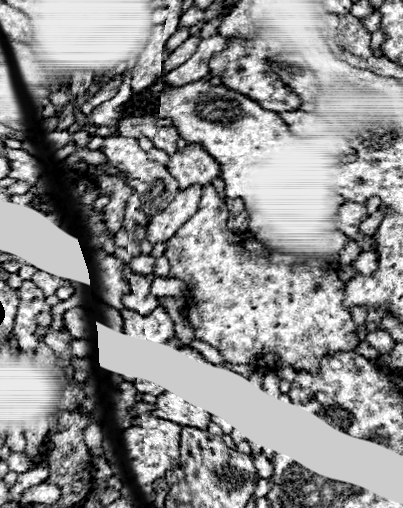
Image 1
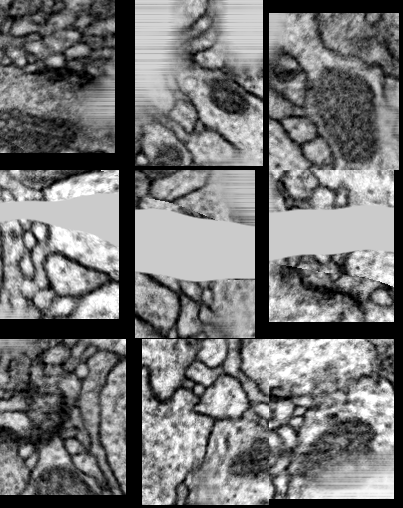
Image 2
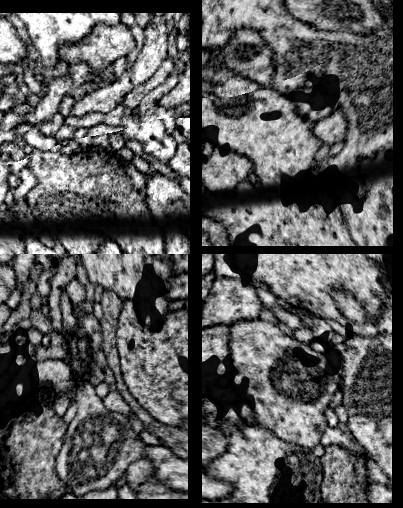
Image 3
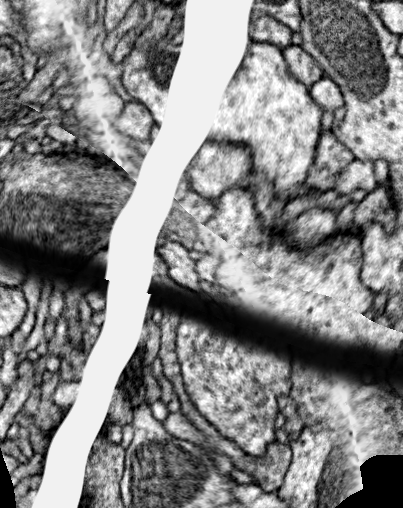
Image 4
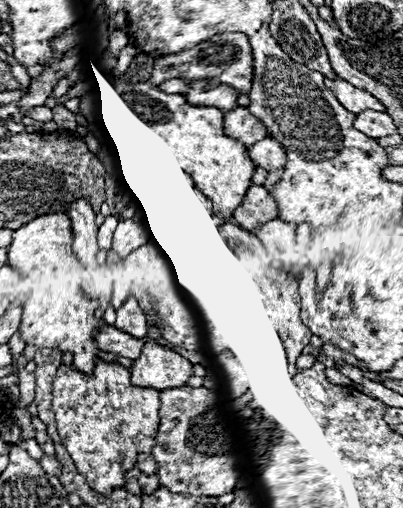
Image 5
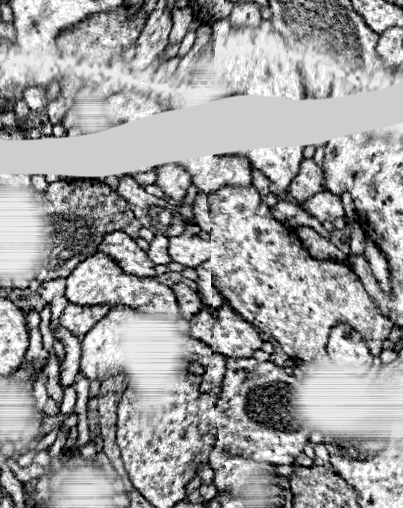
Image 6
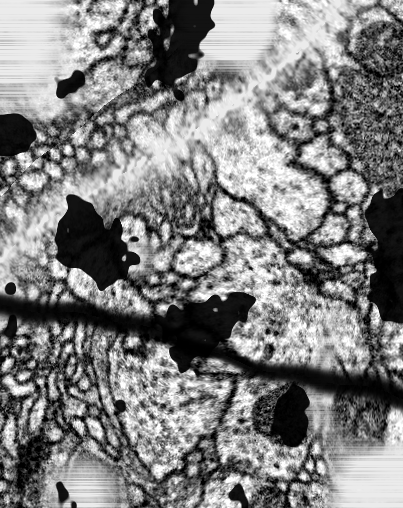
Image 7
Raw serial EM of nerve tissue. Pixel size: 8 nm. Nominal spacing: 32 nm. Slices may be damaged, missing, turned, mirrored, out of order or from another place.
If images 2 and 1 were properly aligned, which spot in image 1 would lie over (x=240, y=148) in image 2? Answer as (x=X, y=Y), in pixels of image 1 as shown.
(x=226, y=163)

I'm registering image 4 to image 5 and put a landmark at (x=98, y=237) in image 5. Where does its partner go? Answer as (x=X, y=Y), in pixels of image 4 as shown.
(x=195, y=270)

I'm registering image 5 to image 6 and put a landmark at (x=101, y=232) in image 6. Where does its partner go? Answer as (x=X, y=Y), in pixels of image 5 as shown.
(x=69, y=191)

